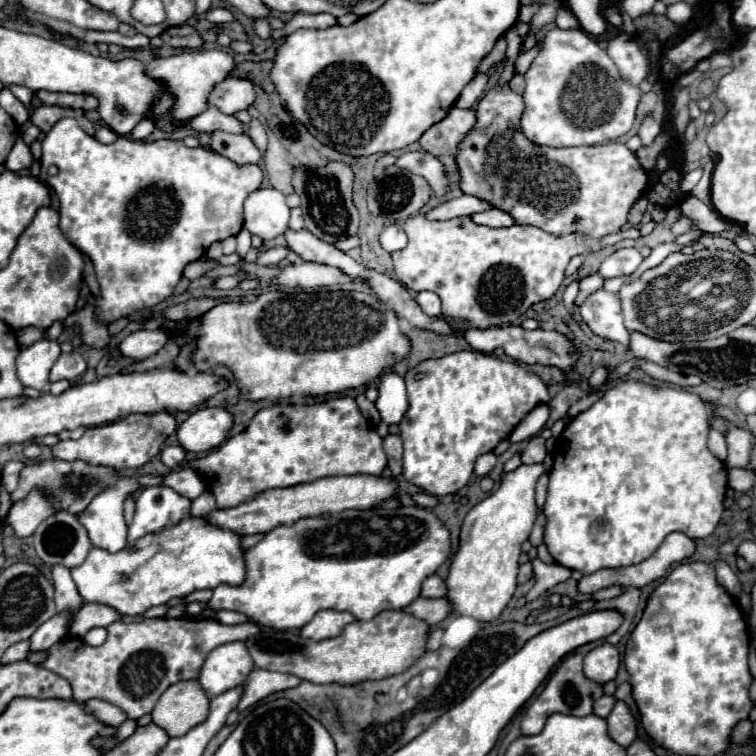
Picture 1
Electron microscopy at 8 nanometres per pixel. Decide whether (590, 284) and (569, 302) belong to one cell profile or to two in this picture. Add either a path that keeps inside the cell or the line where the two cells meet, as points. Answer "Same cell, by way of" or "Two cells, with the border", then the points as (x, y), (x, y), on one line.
Two cells, with the border (579, 307), (576, 305), (576, 298), (578, 297), (578, 292), (580, 290), (580, 281)

